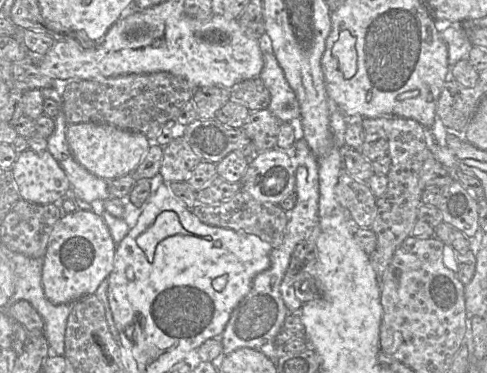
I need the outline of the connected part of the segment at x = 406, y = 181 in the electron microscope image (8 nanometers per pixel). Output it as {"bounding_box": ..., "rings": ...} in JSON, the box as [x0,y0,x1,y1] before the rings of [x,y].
{"bounding_box":[362,116,429,288],"rings":[[[398,116],[366,117],[362,120],[362,126],[365,133],[377,132],[386,136],[389,143],[388,154],[391,158],[391,168],[387,175],[388,188],[377,201],[377,216],[372,225],[372,230],[377,236],[377,249],[371,256],[371,260],[381,288],[383,273],[390,264],[396,249],[412,235],[418,211],[422,205],[419,179],[428,156],[426,129],[429,128],[425,128],[414,119]]]}

